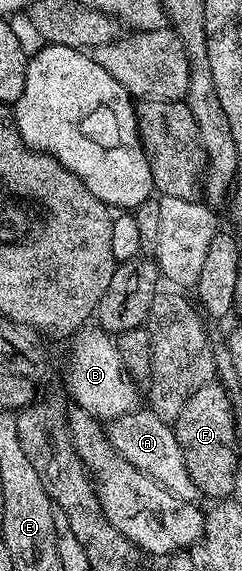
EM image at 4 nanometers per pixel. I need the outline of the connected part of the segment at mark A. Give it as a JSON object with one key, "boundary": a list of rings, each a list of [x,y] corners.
{"boundary":[[[139,407],[135,412],[127,413],[106,426],[109,443],[133,467],[173,491],[181,499],[198,502],[201,494],[196,487],[183,458],[179,441],[175,438],[174,428],[168,422],[151,412],[150,408]]]}

